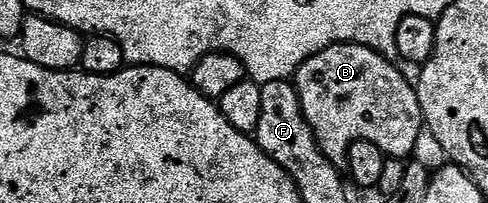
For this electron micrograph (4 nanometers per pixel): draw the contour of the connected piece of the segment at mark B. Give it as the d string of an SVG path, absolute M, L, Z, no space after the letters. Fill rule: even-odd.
M341 44L338 46L331 46L322 52L318 52L310 60L306 60L304 63L302 63L299 70L296 71L294 75L294 85L296 87L296 91L298 92L298 96L300 97L302 112L306 116L306 120L314 132L318 148L324 153L325 156L327 156L327 158L331 160L332 163L336 164L341 160L347 159L350 144L354 144L358 140L366 140L370 144L378 144L380 151L388 158L398 158L404 160L409 156L412 156L407 156L407 154L412 154L415 152L416 145L418 145L420 142L420 130L422 134L422 131L425 129L424 113L418 104L418 96L416 95L415 85L413 85L413 83L410 81L410 78L408 82L407 76L395 66L396 64L397 63L395 61L383 58L381 54L376 54L370 48L366 48L365 46Z

